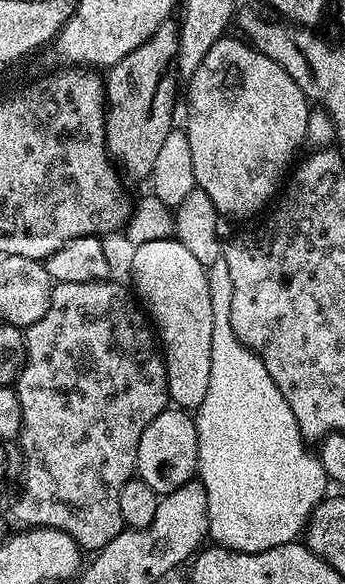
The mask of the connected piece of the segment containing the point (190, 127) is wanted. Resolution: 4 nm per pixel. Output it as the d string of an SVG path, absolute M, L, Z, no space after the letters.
M222 36L215 46L211 46L211 50L207 50L207 58L203 58L199 70L195 70L188 81L189 121L183 124L187 142L191 142L191 163L195 169L197 188L211 198L215 210L225 218L253 216L256 212L266 211L294 163L293 155L297 147L309 132L311 109L310 100L303 90L299 90L299 86L295 86L291 74L287 74L283 66L271 62L271 58L244 39L232 40L231 36Z

